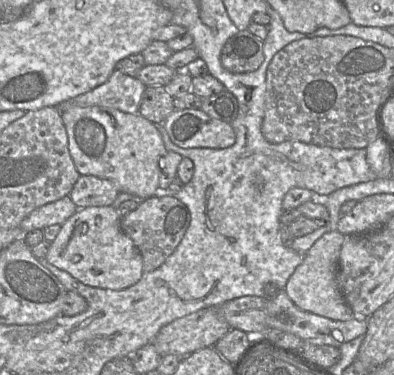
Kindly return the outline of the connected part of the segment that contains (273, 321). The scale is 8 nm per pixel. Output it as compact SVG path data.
M280 290L273 298L268 298L267 328L279 329L292 333L302 340L309 340L315 344L332 345L339 348L343 343L358 336L364 336L367 331L367 318L357 317L348 321L336 321L319 316L298 308L284 290Z

